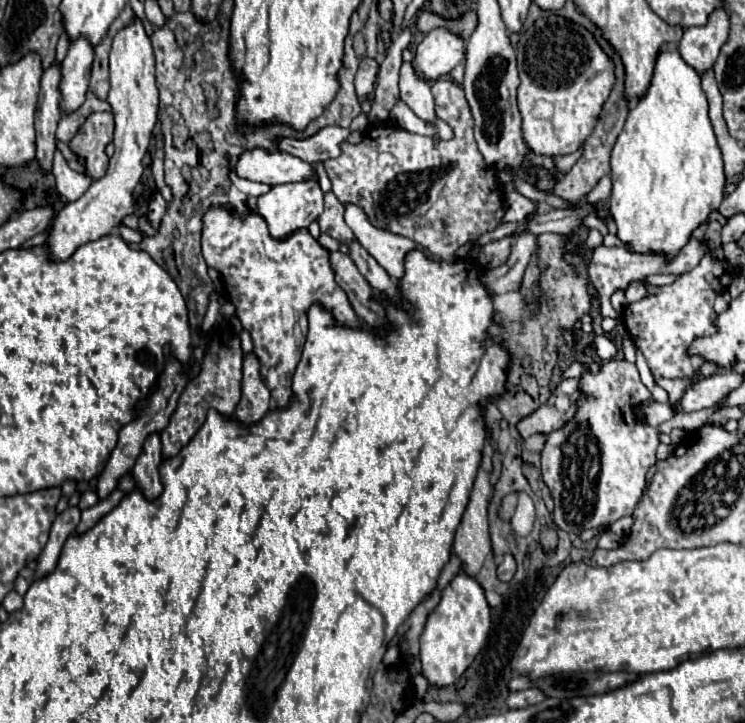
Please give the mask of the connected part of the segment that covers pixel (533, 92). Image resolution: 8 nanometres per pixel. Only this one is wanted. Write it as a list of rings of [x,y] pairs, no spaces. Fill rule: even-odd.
[[[545,13],[539,21],[535,21],[535,25],[523,29],[519,33],[515,51],[517,51],[517,67],[521,77],[517,101],[519,101],[519,111],[523,115],[523,139],[527,147],[535,155],[547,155],[547,157],[577,151],[593,131],[601,107],[611,93],[611,87],[615,83],[613,61],[601,51],[601,47],[597,45],[597,41],[589,31],[555,13]]]

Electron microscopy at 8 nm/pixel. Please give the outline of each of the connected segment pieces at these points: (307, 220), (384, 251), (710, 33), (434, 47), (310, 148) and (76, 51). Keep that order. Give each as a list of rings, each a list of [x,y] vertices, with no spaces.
[[[317,181],[275,185],[269,193],[257,197],[257,213],[265,219],[271,237],[283,241],[297,229],[307,229],[313,221],[319,219],[319,215],[323,213],[323,191]]]
[[[357,205],[345,207],[345,223],[351,227],[361,247],[389,273],[389,277],[397,281],[405,273],[405,253],[411,253],[413,249],[425,251],[421,245],[407,237],[393,235],[389,231],[373,227],[363,209]]]
[[[717,9],[705,27],[689,27],[679,43],[679,53],[699,75],[713,69],[721,47],[729,37],[729,15]]]
[[[433,29],[419,43],[411,65],[423,81],[437,81],[437,77],[447,77],[447,73],[463,61],[463,39],[453,33],[447,33],[445,29]]]
[[[361,113],[355,118],[350,127],[341,129],[337,125],[333,127],[325,127],[321,129],[317,135],[297,141],[297,139],[283,139],[279,143],[279,149],[285,153],[291,153],[303,161],[309,163],[323,163],[327,159],[339,157],[341,155],[341,145],[349,139],[349,133],[355,130],[364,130],[368,124],[368,118],[364,113]]]
[[[85,39],[69,45],[69,53],[61,63],[61,115],[77,111],[85,103],[93,63],[93,47]]]

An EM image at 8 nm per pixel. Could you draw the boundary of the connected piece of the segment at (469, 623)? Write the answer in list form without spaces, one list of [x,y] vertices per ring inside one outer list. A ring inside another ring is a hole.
[[[465,573],[455,575],[453,581],[443,589],[439,605],[433,609],[433,613],[429,613],[425,629],[419,639],[421,673],[427,677],[429,685],[449,687],[457,683],[457,679],[473,663],[473,657],[477,657],[477,653],[485,647],[489,627],[491,617],[483,587]]]

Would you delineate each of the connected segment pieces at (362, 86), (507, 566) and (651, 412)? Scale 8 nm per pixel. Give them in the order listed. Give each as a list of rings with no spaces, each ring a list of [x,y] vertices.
[[[361,59],[359,71],[355,75],[355,91],[359,99],[367,99],[375,91],[375,81],[379,73],[379,63],[375,59]]]
[[[507,553],[507,555],[503,557],[503,561],[499,563],[499,569],[497,569],[497,577],[499,577],[499,581],[502,581],[503,583],[509,583],[509,581],[513,579],[515,571],[517,571],[517,563],[515,563],[515,557],[513,557],[511,553]]]
[[[649,401],[647,405],[643,405],[643,415],[645,415],[645,419],[647,419],[649,425],[659,425],[663,421],[673,419],[675,417],[675,411],[667,403]]]

